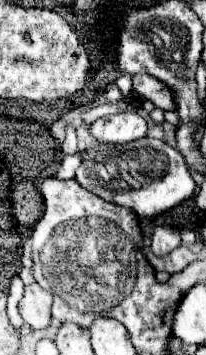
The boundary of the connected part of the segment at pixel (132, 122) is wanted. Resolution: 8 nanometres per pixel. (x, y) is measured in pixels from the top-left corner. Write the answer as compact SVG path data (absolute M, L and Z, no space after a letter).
M138 112L104 116L92 124L92 136L98 142L112 142L112 144L124 144L144 138L146 130L148 130L146 118L140 116Z

